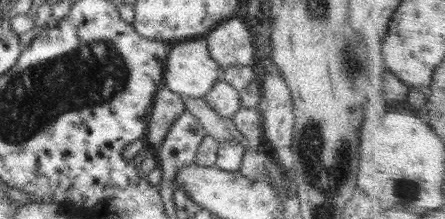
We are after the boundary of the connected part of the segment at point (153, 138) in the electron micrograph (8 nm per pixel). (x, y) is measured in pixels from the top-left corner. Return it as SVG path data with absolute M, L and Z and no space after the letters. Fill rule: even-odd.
M164 84L155 93L155 99L151 107L147 134L144 140L150 143L152 149L162 146L166 135L176 122L176 119L184 113L184 102L172 90Z

